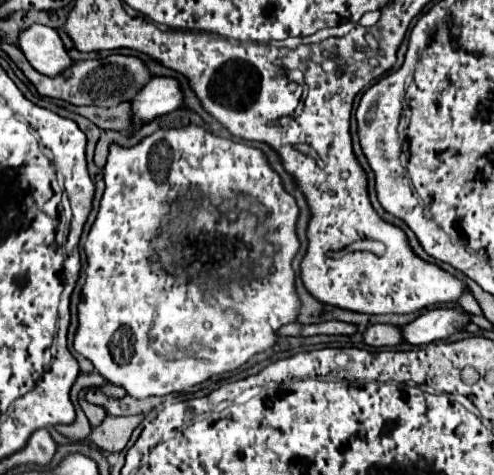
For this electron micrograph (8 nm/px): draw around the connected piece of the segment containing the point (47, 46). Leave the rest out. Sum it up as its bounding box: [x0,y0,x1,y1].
[19,25,73,77]

